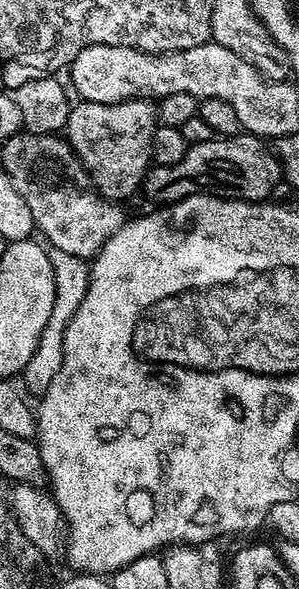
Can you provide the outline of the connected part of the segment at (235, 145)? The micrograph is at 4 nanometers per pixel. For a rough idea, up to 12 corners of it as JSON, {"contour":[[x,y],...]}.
{"contour":[[265,139],[191,144],[154,166],[141,191],[158,206],[189,196],[271,199],[282,166]]}

